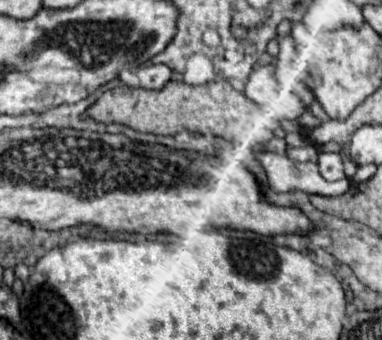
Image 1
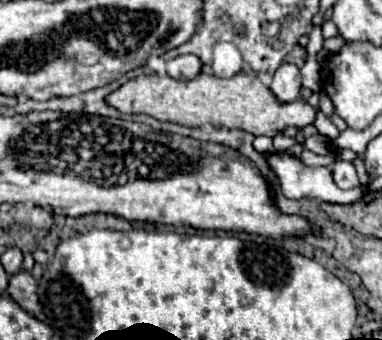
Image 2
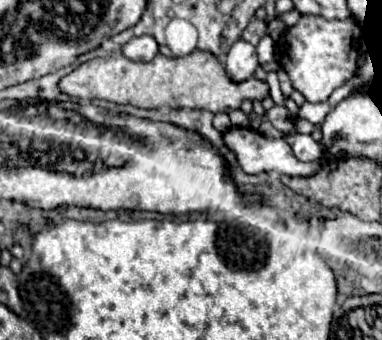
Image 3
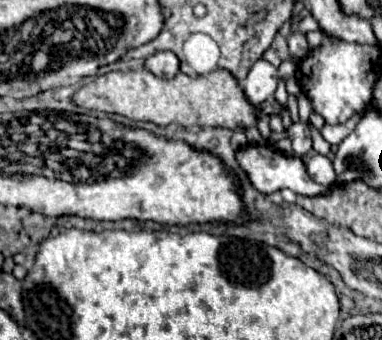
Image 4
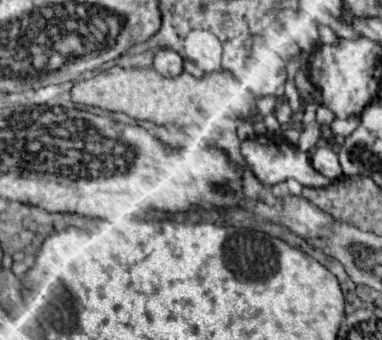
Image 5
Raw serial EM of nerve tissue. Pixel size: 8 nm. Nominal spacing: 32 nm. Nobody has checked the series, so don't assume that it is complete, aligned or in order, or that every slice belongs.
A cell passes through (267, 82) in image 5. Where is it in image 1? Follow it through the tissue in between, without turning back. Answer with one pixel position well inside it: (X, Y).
(260, 88)

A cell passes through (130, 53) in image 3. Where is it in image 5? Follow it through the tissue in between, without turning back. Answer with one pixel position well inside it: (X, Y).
(168, 62)

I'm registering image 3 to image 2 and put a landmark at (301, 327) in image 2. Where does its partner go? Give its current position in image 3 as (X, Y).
(281, 306)

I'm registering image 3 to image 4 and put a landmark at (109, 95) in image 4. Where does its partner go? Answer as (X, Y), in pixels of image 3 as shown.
(90, 82)

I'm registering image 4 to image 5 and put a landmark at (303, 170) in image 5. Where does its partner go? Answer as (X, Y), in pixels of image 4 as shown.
(296, 178)

